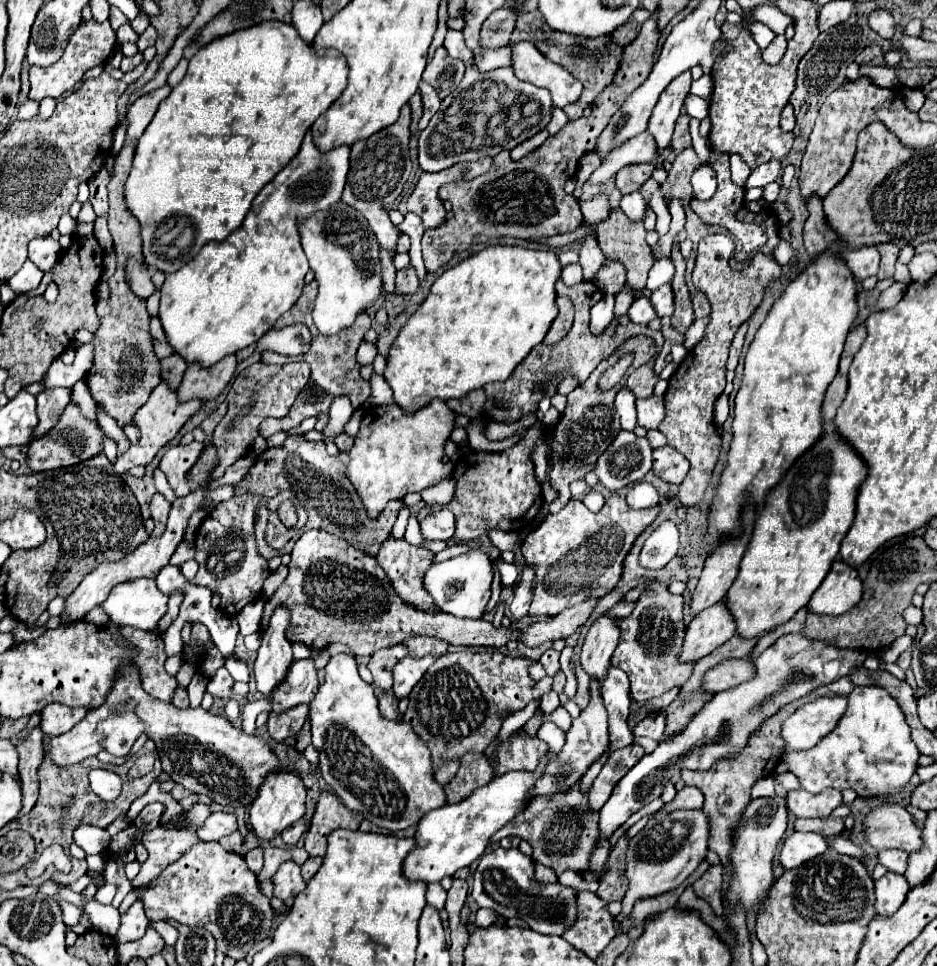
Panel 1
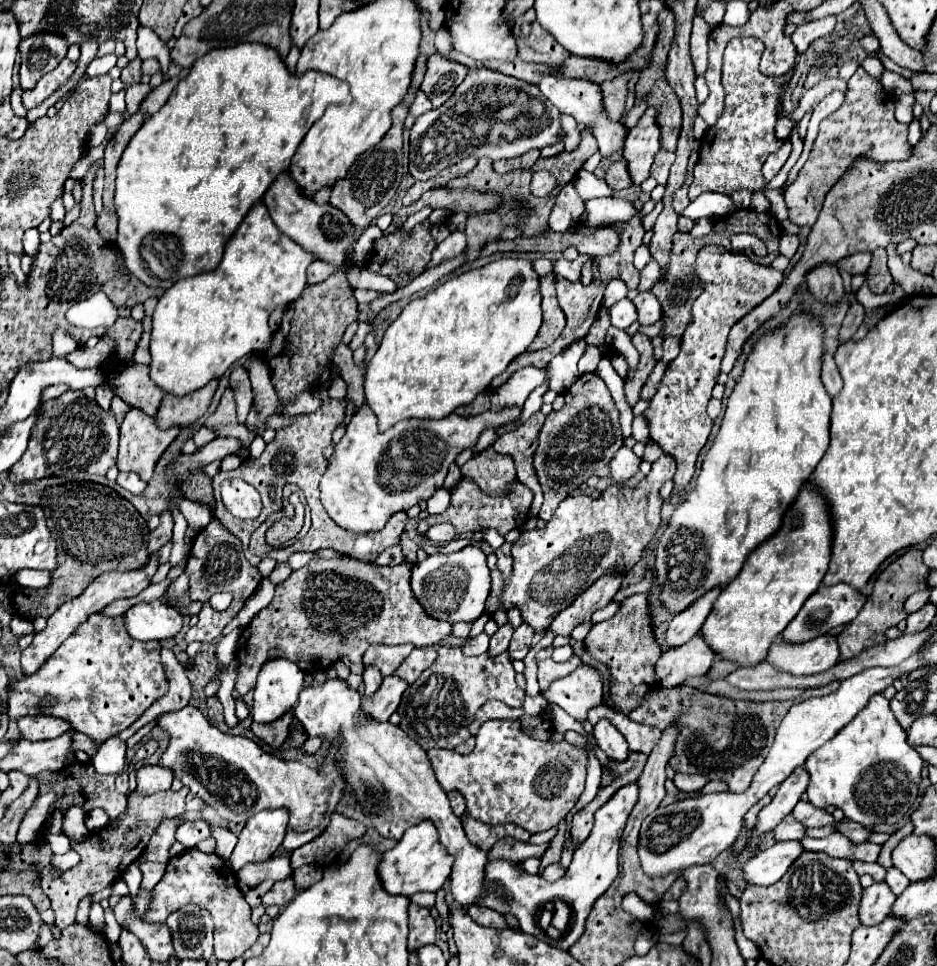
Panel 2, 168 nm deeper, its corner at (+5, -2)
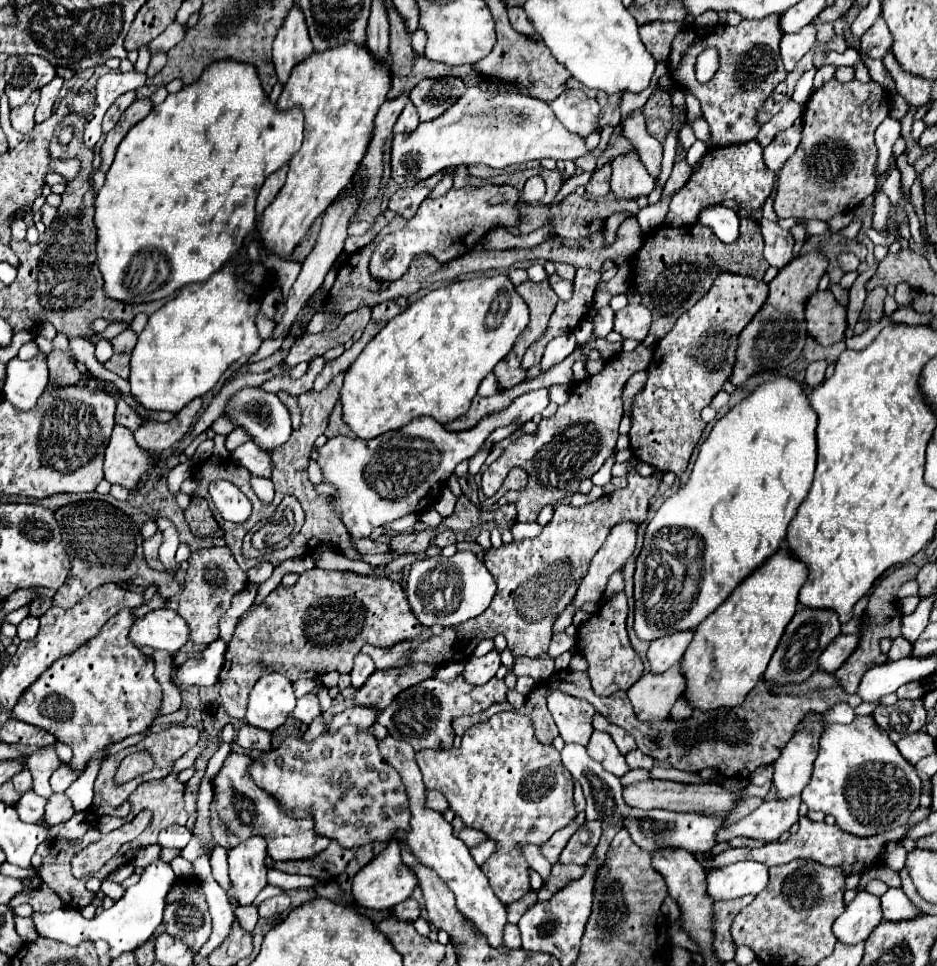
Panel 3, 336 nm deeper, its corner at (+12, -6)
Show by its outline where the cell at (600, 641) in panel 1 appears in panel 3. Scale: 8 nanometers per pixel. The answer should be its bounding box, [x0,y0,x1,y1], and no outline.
[546,690,594,746]

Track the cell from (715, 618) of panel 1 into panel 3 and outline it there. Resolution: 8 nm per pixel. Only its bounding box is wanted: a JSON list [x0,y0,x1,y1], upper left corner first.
[628,664,686,722]

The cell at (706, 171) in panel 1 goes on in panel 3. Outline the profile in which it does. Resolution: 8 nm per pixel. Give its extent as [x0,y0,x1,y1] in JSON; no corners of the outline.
[698,204,738,242]

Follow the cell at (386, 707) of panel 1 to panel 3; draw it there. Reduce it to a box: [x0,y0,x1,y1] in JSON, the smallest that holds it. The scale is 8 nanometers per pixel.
[350,652,376,690]

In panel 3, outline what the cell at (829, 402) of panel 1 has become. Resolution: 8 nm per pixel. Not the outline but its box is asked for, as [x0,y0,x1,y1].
[804,360,826,388]

